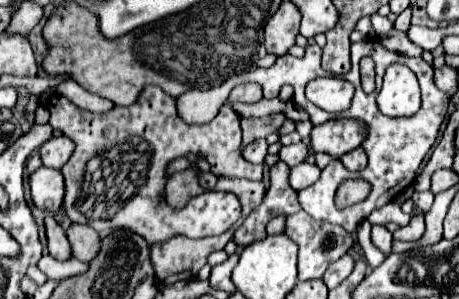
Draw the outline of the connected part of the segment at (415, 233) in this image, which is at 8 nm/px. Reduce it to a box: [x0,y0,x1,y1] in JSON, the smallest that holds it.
[394,214,426,242]

